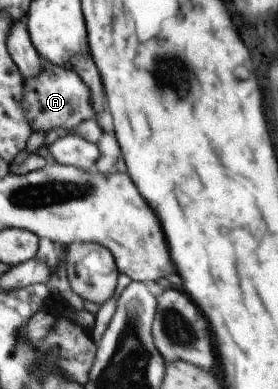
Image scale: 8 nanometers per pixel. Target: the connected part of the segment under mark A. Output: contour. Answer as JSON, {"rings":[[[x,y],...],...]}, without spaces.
{"rings":[[[42,61],[41,69],[35,77],[23,79],[23,96],[20,106],[27,122],[34,132],[47,133],[52,129],[72,130],[83,120],[94,118],[95,112],[90,106],[90,90],[85,82],[68,67],[56,66]]]}

